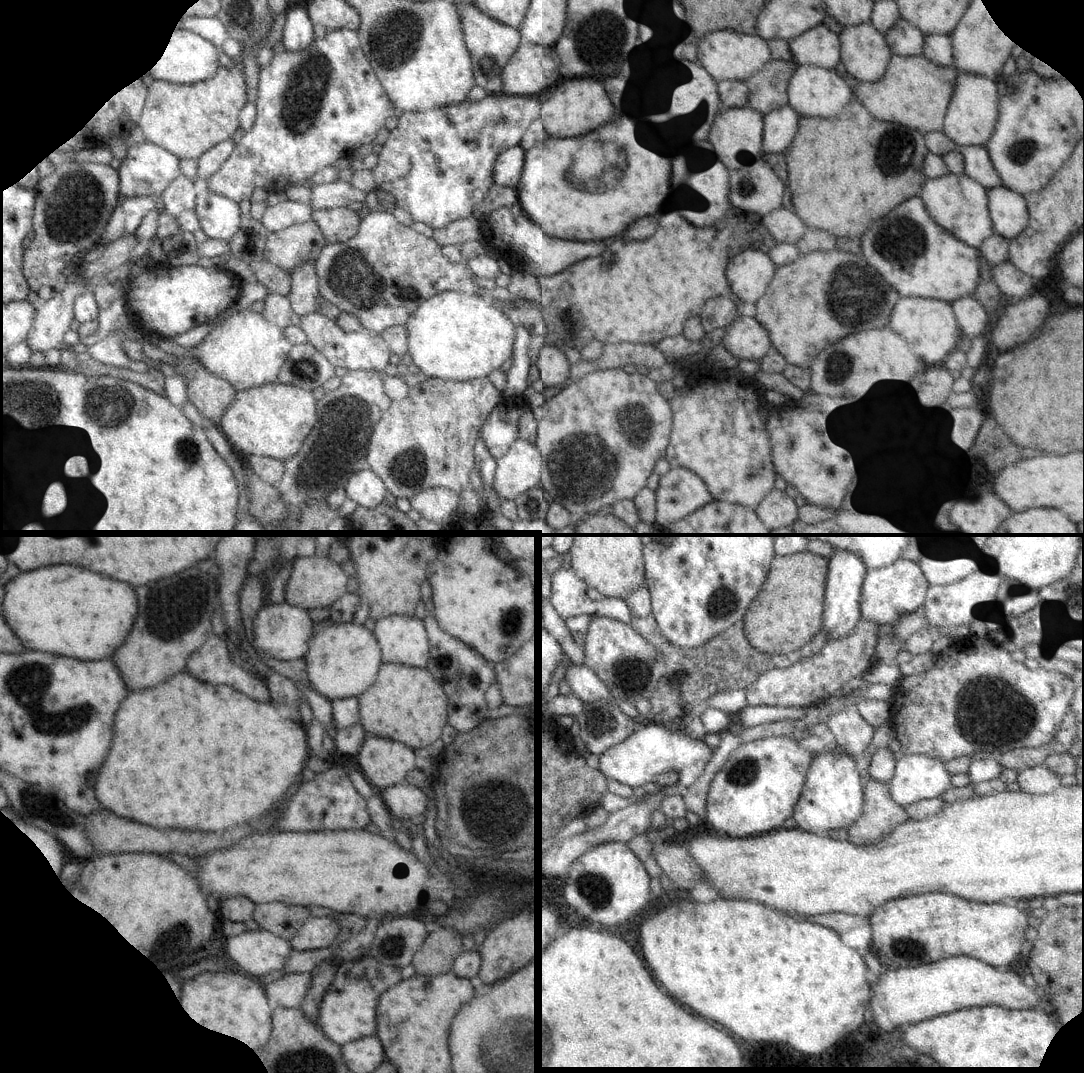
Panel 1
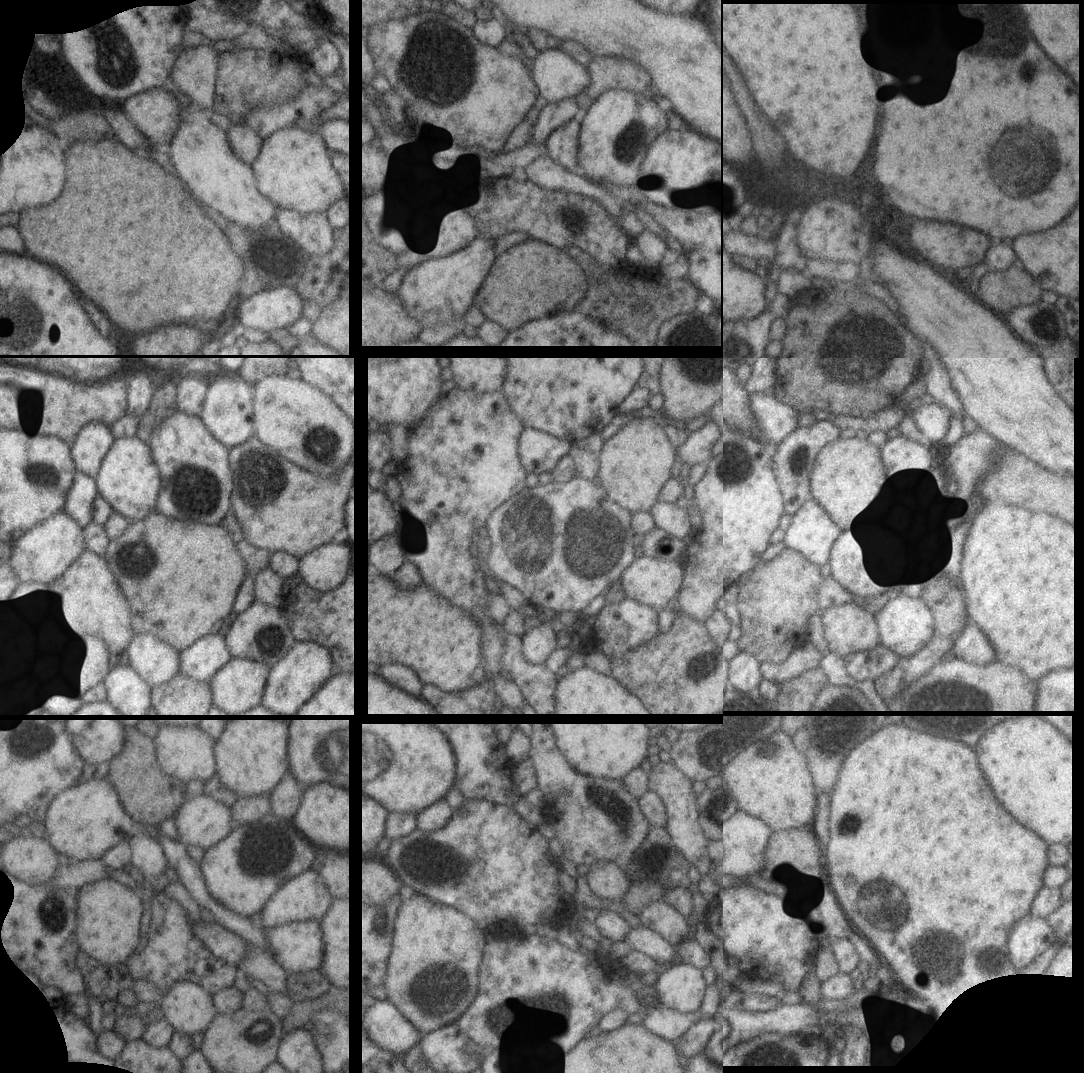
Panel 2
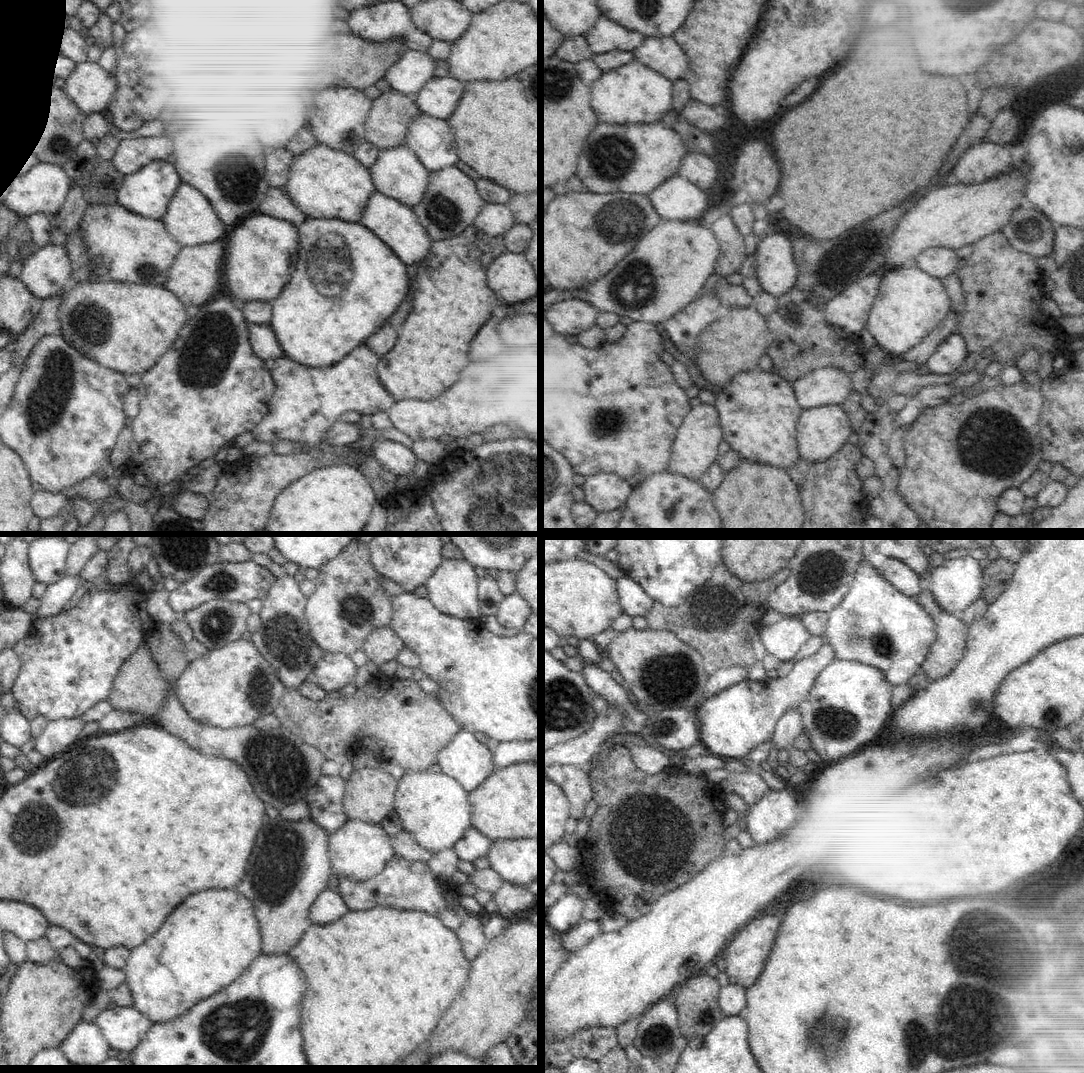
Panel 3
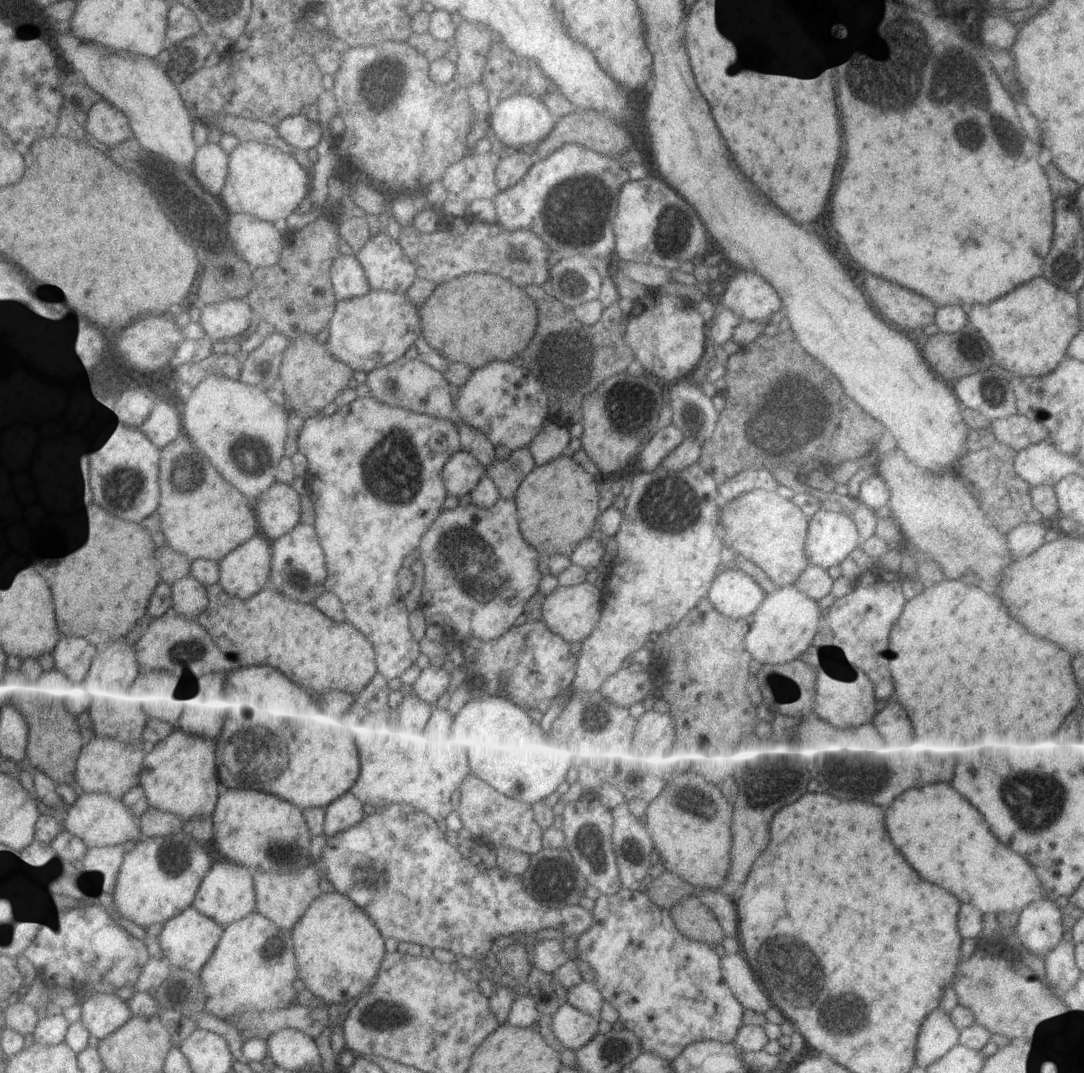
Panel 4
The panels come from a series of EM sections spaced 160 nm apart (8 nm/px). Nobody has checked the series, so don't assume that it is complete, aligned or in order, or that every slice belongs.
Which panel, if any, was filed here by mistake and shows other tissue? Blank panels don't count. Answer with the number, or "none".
none

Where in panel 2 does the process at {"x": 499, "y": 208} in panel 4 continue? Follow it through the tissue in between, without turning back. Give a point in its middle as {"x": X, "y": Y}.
{"x": 617, "y": 129}

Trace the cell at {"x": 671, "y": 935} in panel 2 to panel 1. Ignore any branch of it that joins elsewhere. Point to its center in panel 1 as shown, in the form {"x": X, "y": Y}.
{"x": 289, "y": 247}

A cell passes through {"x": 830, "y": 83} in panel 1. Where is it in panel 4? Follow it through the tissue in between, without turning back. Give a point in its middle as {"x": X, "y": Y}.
{"x": 73, "y": 656}

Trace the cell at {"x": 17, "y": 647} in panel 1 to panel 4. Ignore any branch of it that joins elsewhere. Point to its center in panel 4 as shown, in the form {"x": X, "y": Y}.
{"x": 1039, "y": 929}

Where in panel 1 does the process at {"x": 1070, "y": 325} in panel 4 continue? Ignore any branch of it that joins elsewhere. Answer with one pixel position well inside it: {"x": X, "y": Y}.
{"x": 414, "y": 1016}

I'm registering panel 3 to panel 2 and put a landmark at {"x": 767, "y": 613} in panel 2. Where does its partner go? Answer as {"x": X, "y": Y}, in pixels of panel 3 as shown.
{"x": 399, "y": 706}

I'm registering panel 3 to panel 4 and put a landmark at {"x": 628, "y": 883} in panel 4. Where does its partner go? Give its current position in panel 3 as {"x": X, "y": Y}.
{"x": 179, "y": 621}

